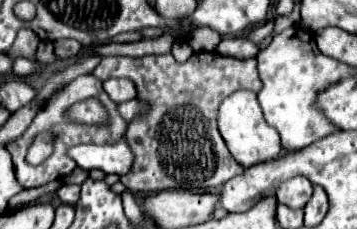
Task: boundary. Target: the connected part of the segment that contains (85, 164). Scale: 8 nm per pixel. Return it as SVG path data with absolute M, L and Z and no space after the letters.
M123 140L115 146L95 146L95 144L79 144L69 150L69 156L77 162L79 168L83 170L93 170L99 168L105 174L117 174L123 176L131 170L133 154Z

